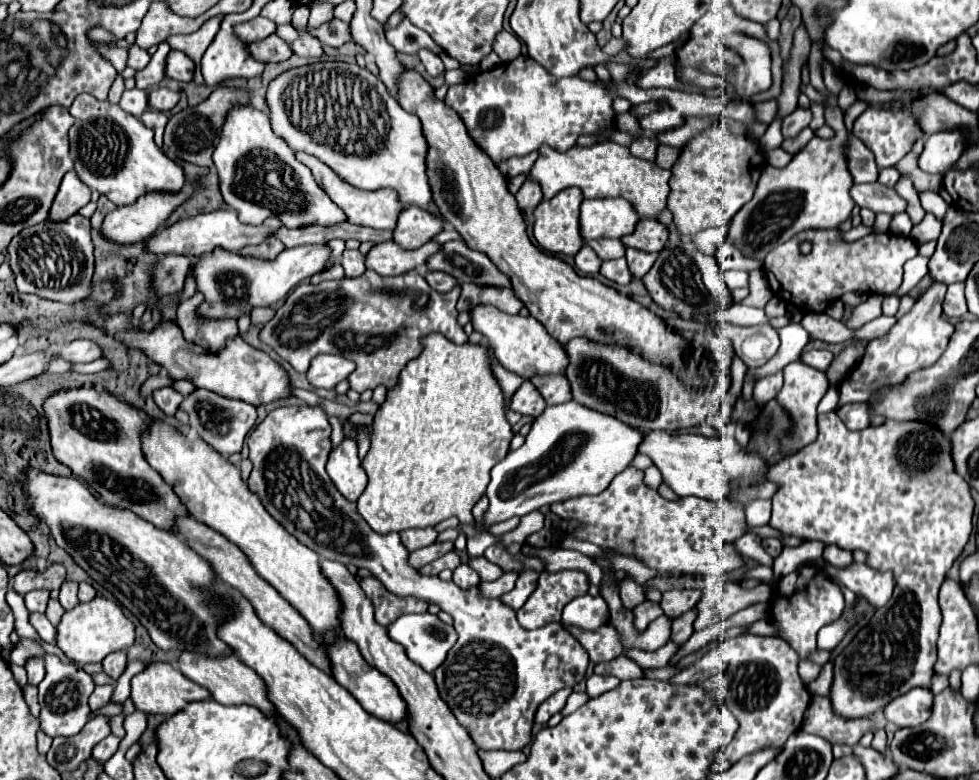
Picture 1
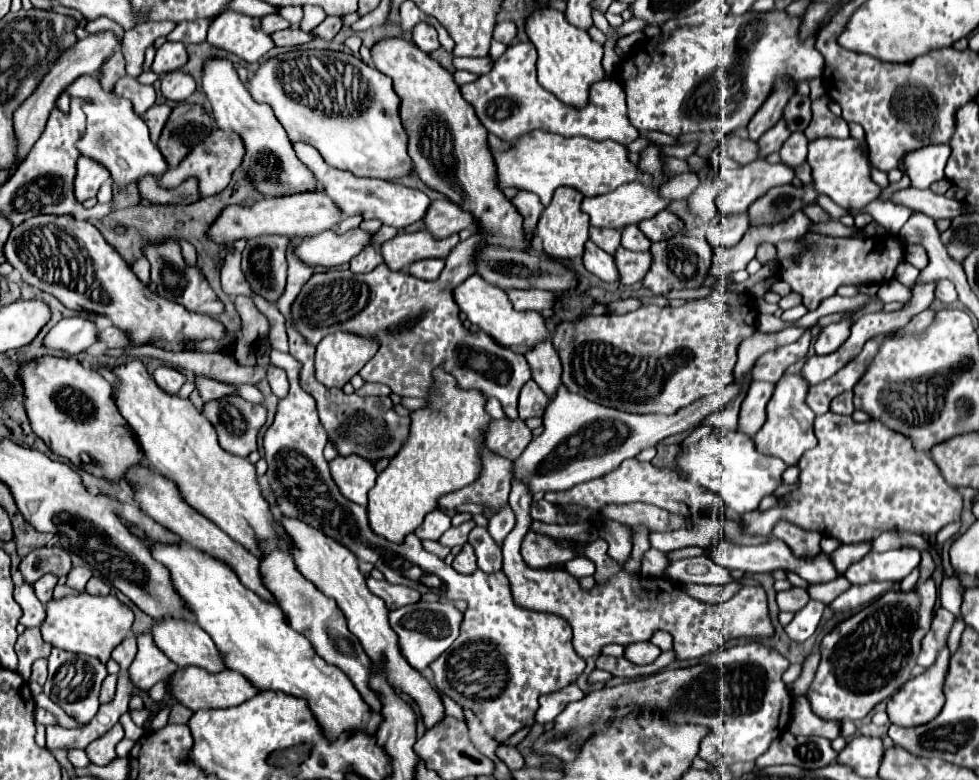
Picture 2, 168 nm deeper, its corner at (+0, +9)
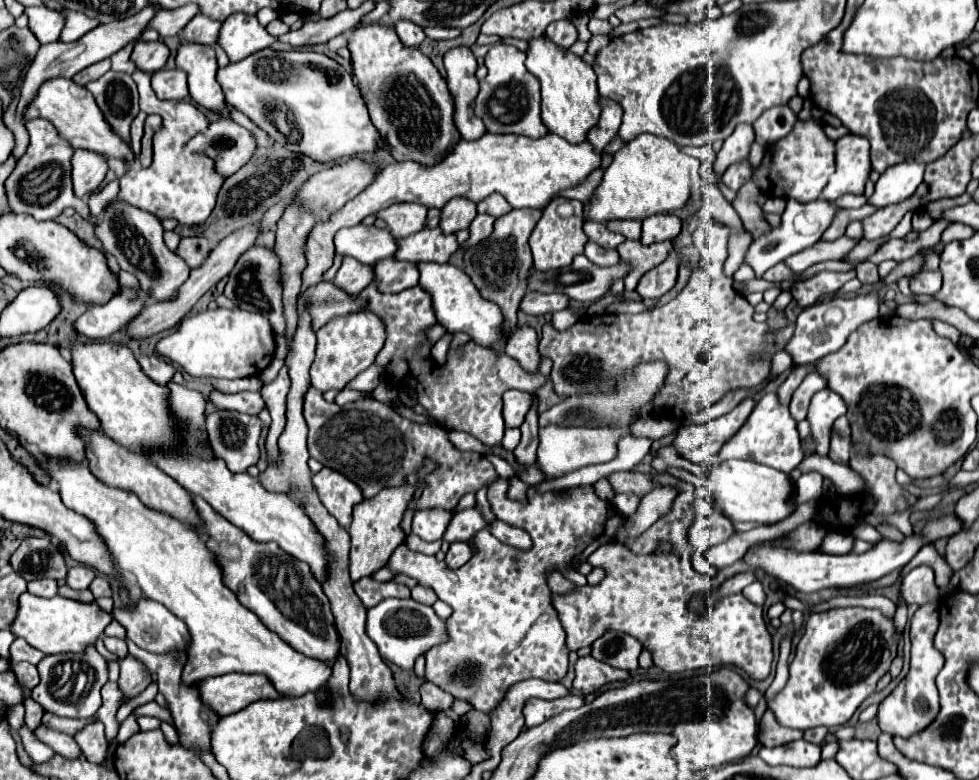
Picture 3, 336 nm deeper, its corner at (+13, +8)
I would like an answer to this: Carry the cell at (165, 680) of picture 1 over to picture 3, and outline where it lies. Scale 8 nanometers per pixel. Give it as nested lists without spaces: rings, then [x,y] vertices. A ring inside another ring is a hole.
[[[224,674],[212,680],[200,680],[194,686],[218,716],[238,712],[256,700],[280,696],[260,674]]]

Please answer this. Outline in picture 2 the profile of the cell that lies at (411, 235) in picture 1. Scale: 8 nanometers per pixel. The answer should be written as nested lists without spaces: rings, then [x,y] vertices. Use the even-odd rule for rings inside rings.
[[[433,201],[425,215],[425,223],[427,223],[427,231],[433,237],[443,239],[473,227],[475,217],[469,215],[469,211],[463,211],[453,201]]]

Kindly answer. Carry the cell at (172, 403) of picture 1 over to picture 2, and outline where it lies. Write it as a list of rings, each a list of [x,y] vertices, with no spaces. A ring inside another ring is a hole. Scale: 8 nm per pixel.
[[[167,365],[157,367],[157,369],[153,371],[153,379],[157,381],[157,385],[159,385],[161,389],[165,389],[165,391],[169,391],[169,393],[179,393],[181,385],[187,381],[187,377],[185,377],[181,371],[177,371],[177,369],[173,369],[173,367],[167,367]]]

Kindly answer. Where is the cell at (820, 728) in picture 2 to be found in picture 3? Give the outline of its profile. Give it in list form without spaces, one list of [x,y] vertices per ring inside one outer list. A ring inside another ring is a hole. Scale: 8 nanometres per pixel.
[[[766,710],[766,714],[760,720],[760,732],[758,732],[758,740],[764,746],[780,746],[780,744],[788,744],[792,740],[800,740],[804,736],[802,730],[792,730],[792,728],[784,728],[782,724],[778,724],[778,720],[772,716],[772,710]]]

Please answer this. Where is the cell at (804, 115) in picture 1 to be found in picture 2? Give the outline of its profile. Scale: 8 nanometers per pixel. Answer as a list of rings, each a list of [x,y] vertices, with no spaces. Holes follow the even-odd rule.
[[[779,121],[775,127],[771,127],[759,141],[757,141],[757,147],[759,147],[759,157],[757,159],[765,159],[767,155],[775,153],[781,149],[783,141],[789,137],[789,129],[785,125],[785,121]]]

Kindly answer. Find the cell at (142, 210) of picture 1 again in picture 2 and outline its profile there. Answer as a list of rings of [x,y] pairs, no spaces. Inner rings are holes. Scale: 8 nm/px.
[[[213,127],[213,131],[201,143],[197,143],[175,169],[167,169],[167,173],[159,179],[159,183],[163,187],[177,187],[187,177],[197,175],[201,197],[209,197],[223,191],[229,185],[231,175],[243,163],[243,157],[245,157],[245,143],[241,141],[241,137],[233,131],[223,131],[219,127]]]

